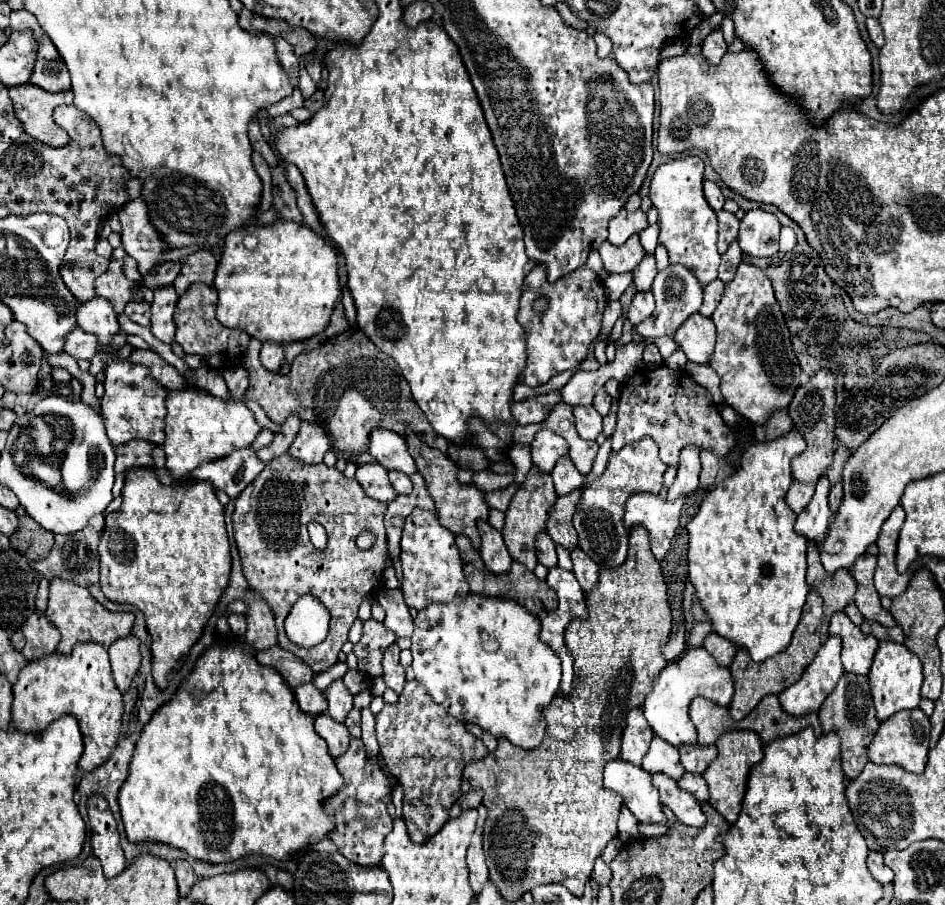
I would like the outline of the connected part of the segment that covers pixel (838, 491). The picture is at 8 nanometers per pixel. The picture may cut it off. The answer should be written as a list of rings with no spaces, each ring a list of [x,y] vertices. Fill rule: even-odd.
[[[837,482],[837,484],[833,484],[831,490],[829,490],[829,506],[831,506],[833,512],[837,512],[841,500],[843,500],[843,486],[841,486],[841,482]]]

